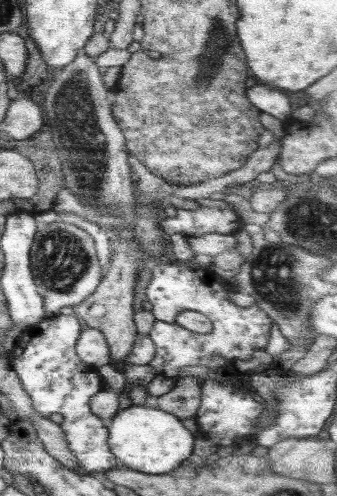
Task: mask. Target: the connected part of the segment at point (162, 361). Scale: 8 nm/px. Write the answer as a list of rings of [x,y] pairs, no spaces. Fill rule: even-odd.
[[[171,261],[155,263],[153,276],[146,288],[146,300],[153,306],[152,314],[157,318],[148,332],[148,337],[156,346],[156,354],[148,365],[156,374],[166,377],[186,376],[180,369],[186,366],[211,364],[213,354],[226,358],[227,364],[233,360],[250,360],[254,350],[266,350],[272,328],[271,318],[255,304],[240,307],[230,301],[233,288],[214,273],[212,268],[191,266]],[[183,310],[195,310],[210,316],[212,330],[209,334],[197,334],[175,322]]]

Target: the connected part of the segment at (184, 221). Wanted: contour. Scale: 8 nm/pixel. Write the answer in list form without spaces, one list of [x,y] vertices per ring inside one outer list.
[[[231,207],[197,210],[178,209],[174,218],[161,219],[160,227],[166,236],[182,234],[185,237],[204,236],[209,233],[235,234],[241,229],[242,220]]]

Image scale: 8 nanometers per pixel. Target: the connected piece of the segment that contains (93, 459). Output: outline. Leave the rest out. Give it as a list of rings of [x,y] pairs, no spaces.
[[[60,314],[54,317],[45,317],[30,328],[31,340],[24,344],[24,348],[17,347],[11,353],[11,368],[19,376],[23,389],[30,395],[32,407],[34,407],[36,413],[44,417],[51,414],[62,414],[64,416],[59,425],[65,432],[70,452],[77,458],[84,471],[105,472],[115,468],[117,458],[110,452],[110,446],[108,446],[107,421],[96,416],[90,410],[90,398],[104,390],[105,383],[97,368],[82,362],[76,354],[75,347],[83,329],[84,325],[76,315]]]

